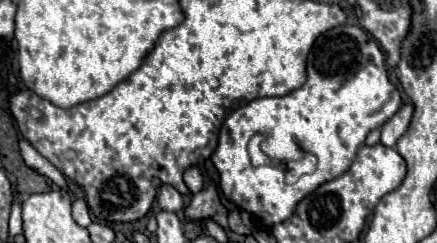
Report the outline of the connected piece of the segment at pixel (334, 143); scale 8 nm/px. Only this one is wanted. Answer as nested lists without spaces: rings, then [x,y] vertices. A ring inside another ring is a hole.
[[[339,25],[319,35],[309,51],[305,69],[309,71],[307,81],[293,93],[285,97],[254,99],[235,109],[223,121],[217,149],[211,155],[211,161],[219,171],[219,187],[225,199],[251,213],[263,227],[287,221],[305,195],[315,191],[315,187],[343,175],[343,171],[351,167],[357,149],[365,143],[369,131],[391,119],[401,105],[401,95],[389,81],[385,57],[379,45],[361,27]],[[257,133],[265,135],[261,151],[275,161],[299,161],[305,157],[305,151],[315,153],[315,173],[303,175],[297,183],[287,185],[279,167],[253,167],[249,161],[247,143]]]

